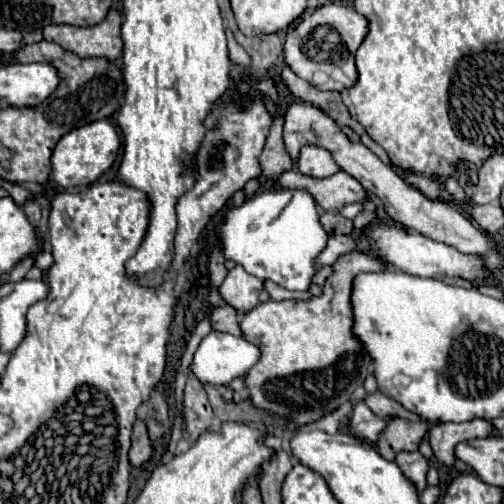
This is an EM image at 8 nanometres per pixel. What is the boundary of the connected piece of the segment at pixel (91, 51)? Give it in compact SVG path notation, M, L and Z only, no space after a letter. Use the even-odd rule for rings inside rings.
M110 9L106 19L94 27L72 27L72 25L48 25L44 27L44 39L74 51L78 57L106 57L116 61L122 53L120 37L122 17L116 9Z

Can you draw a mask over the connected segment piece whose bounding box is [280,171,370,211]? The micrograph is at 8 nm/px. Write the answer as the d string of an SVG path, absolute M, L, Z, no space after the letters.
M286 171L280 177L280 187L304 189L312 193L316 197L316 203L326 211L330 209L338 211L344 205L366 201L370 197L370 193L354 177L350 177L344 171L338 171L332 177L324 177L324 179L314 179L302 173Z

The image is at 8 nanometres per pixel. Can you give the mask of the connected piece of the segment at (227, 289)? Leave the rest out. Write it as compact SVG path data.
M242 265L228 271L224 283L220 285L220 297L240 311L250 311L258 305L258 295L264 289L264 281L246 273Z

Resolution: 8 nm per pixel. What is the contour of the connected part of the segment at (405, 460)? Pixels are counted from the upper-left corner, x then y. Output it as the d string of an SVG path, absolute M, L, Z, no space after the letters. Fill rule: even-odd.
M400 451L396 455L396 463L400 465L400 469L404 471L404 475L418 487L418 491L426 489L426 471L428 471L428 461L418 453L408 453L408 451Z

